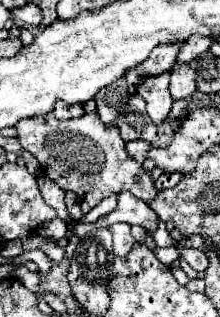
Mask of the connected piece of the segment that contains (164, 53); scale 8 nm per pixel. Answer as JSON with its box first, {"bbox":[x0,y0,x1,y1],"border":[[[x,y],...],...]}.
{"bbox":[126,42,184,92],"border":[[[172,42],[172,44],[156,46],[156,48],[150,52],[150,56],[148,56],[142,64],[138,64],[136,68],[132,68],[132,70],[126,72],[126,78],[128,78],[128,84],[130,84],[128,90],[130,90],[130,92],[136,92],[138,80],[140,80],[142,76],[162,74],[162,72],[170,70],[182,44],[184,44],[184,42]]]}

